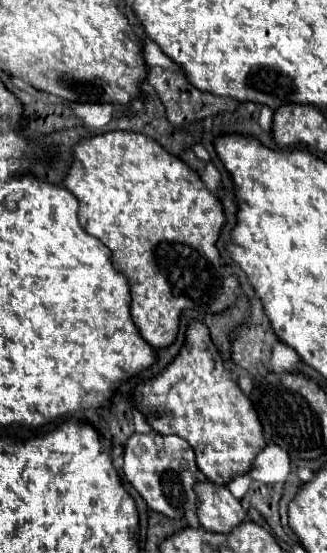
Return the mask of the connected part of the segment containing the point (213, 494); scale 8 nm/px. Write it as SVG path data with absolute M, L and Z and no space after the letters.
M197 481L193 491L197 493L199 523L213 533L229 533L233 527L245 521L247 511L241 501L231 495L225 485L209 481Z

